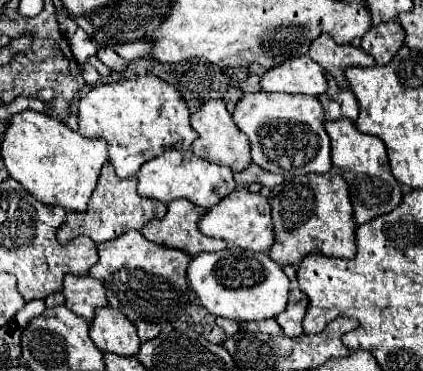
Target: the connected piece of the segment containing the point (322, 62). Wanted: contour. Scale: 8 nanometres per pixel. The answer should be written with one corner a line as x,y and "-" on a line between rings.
325,34
313,40
309,56
337,80
339,88
347,88
347,78
345,78
347,66
373,66
375,64
375,60
369,54
365,54
361,48
353,48
351,44
341,46
331,36
325,36

